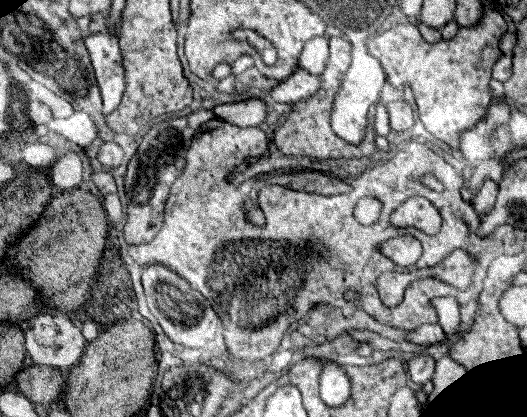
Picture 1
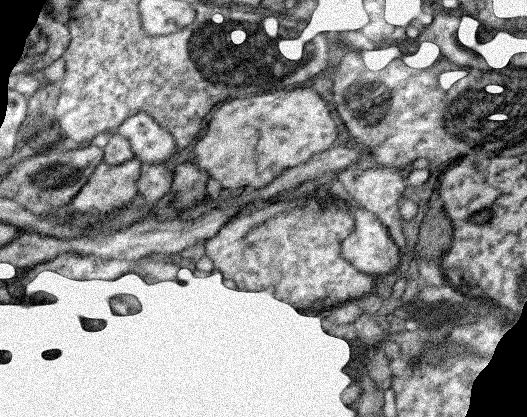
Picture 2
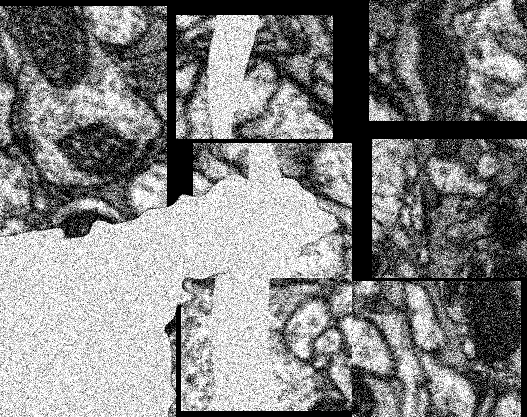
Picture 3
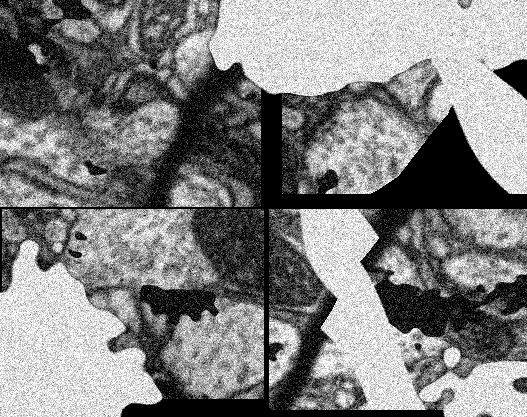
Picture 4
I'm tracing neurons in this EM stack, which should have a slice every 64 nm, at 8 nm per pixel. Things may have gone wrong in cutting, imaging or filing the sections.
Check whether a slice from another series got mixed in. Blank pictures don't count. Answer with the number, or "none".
1

